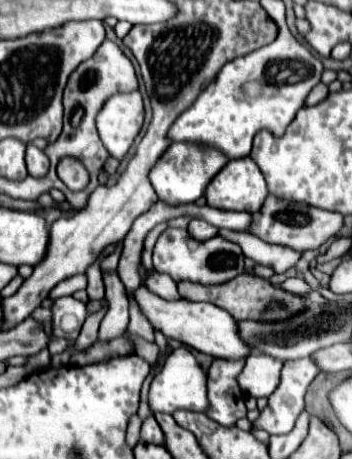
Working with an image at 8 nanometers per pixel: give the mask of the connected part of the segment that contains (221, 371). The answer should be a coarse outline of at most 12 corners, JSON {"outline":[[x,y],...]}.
{"outline":[[214,360],[208,370],[208,412],[231,427],[246,417],[236,384],[242,360]]}

